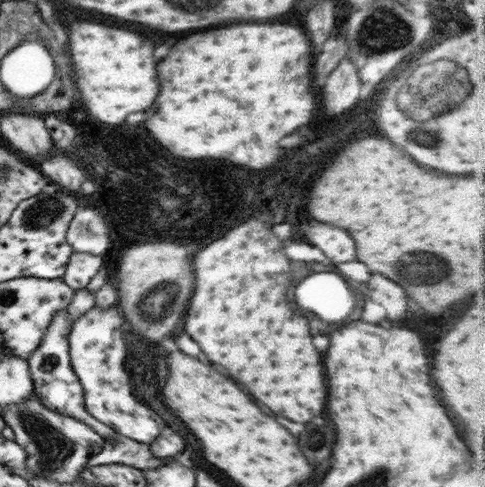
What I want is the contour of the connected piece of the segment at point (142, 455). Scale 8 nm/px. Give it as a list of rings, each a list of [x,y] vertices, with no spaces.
[[[120,436],[116,440],[106,442],[102,452],[90,459],[88,468],[100,464],[126,464],[126,466],[146,470],[146,468],[162,466],[162,460],[150,452],[149,444],[138,444],[134,440],[126,440],[126,436]]]

